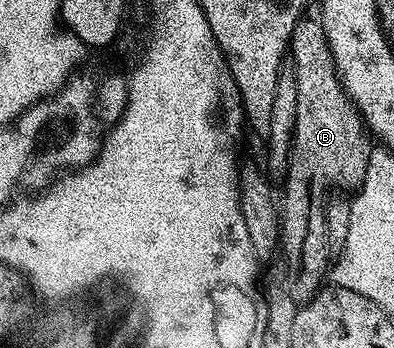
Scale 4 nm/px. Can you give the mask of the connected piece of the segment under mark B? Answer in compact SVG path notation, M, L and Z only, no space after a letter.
M303 16L298 21L288 47L288 54L292 62L294 58L292 69L296 76L296 128L294 129L294 139L290 142L290 162L286 166L284 175L286 195L281 195L280 198L280 225L282 227L280 248L284 254L286 252L284 277L290 294L299 304L309 302L319 290L323 289L328 278L326 199L331 197L333 190L330 189L333 186L339 186L342 189L339 191L350 192L361 186L364 176L368 172L368 160L372 149L372 138L368 133L362 113L355 108L354 101L347 96L346 89L342 87L342 82L338 78L338 70L334 66L332 52L328 40L324 36L322 23L317 17L310 17Z

